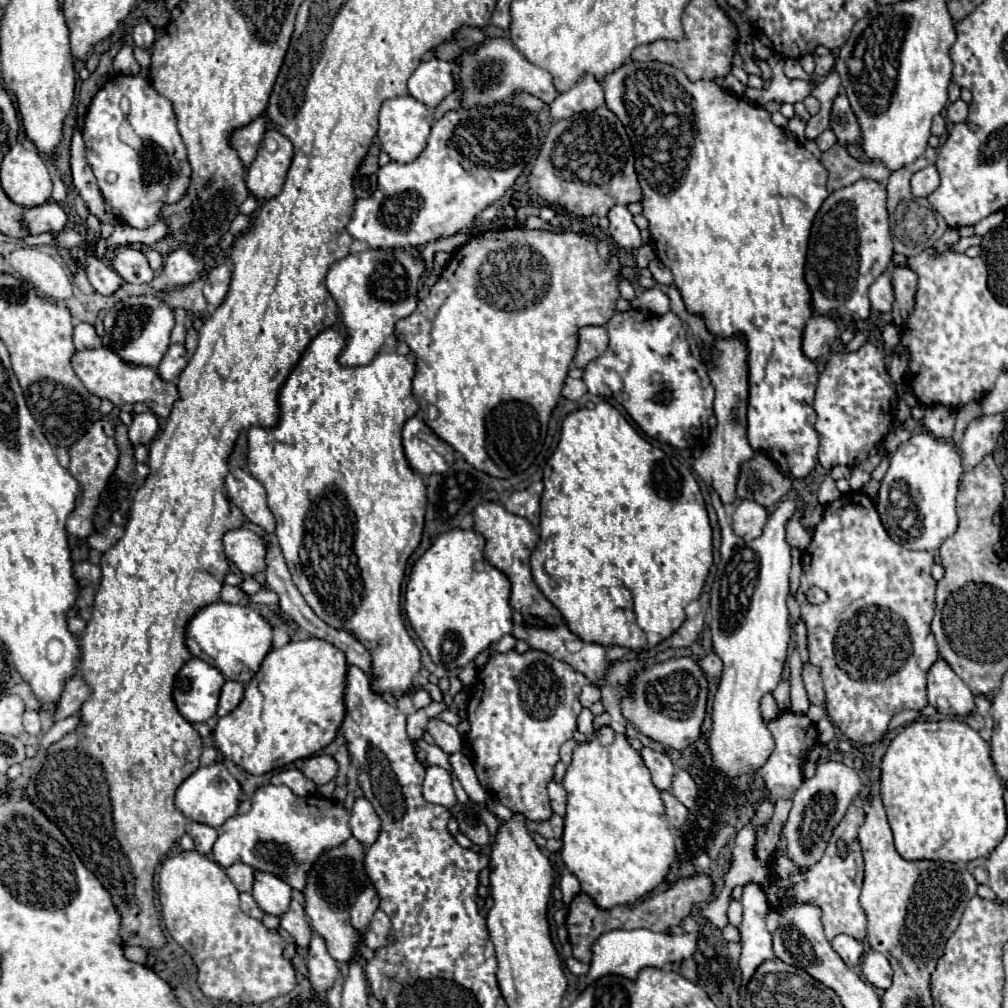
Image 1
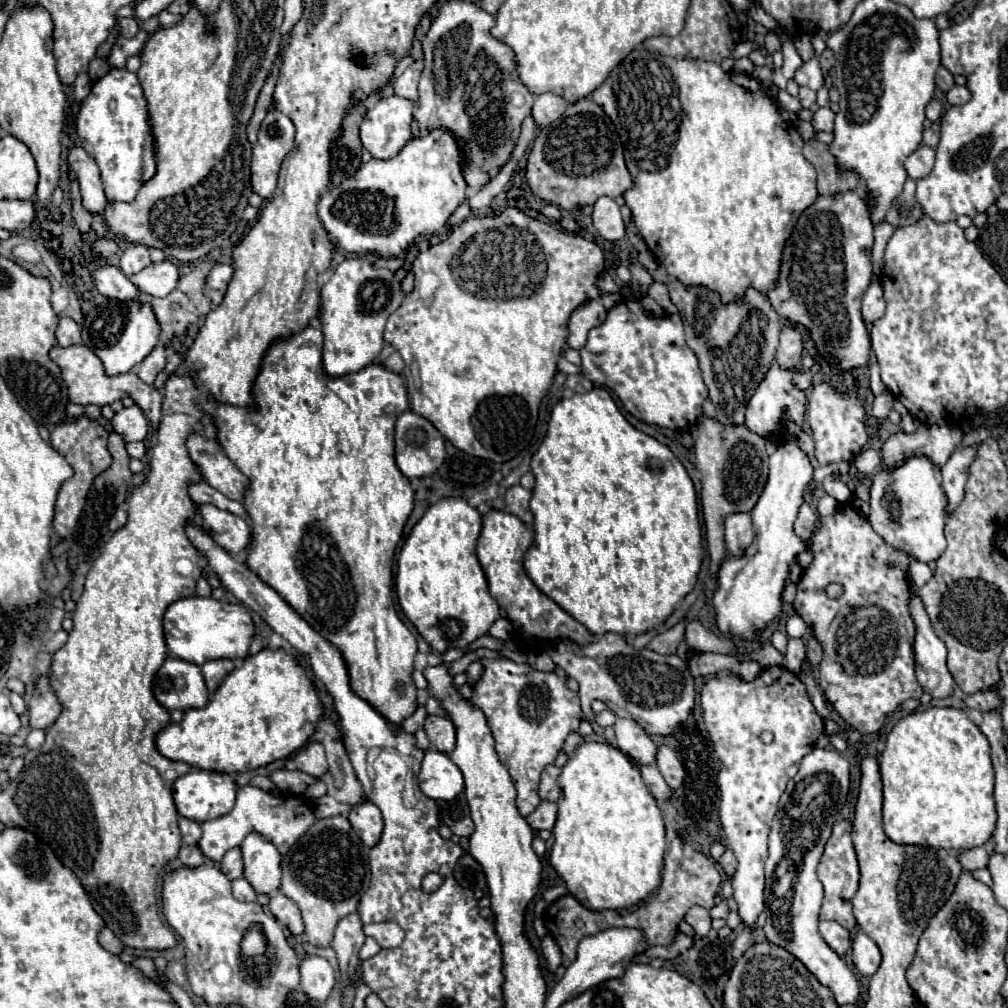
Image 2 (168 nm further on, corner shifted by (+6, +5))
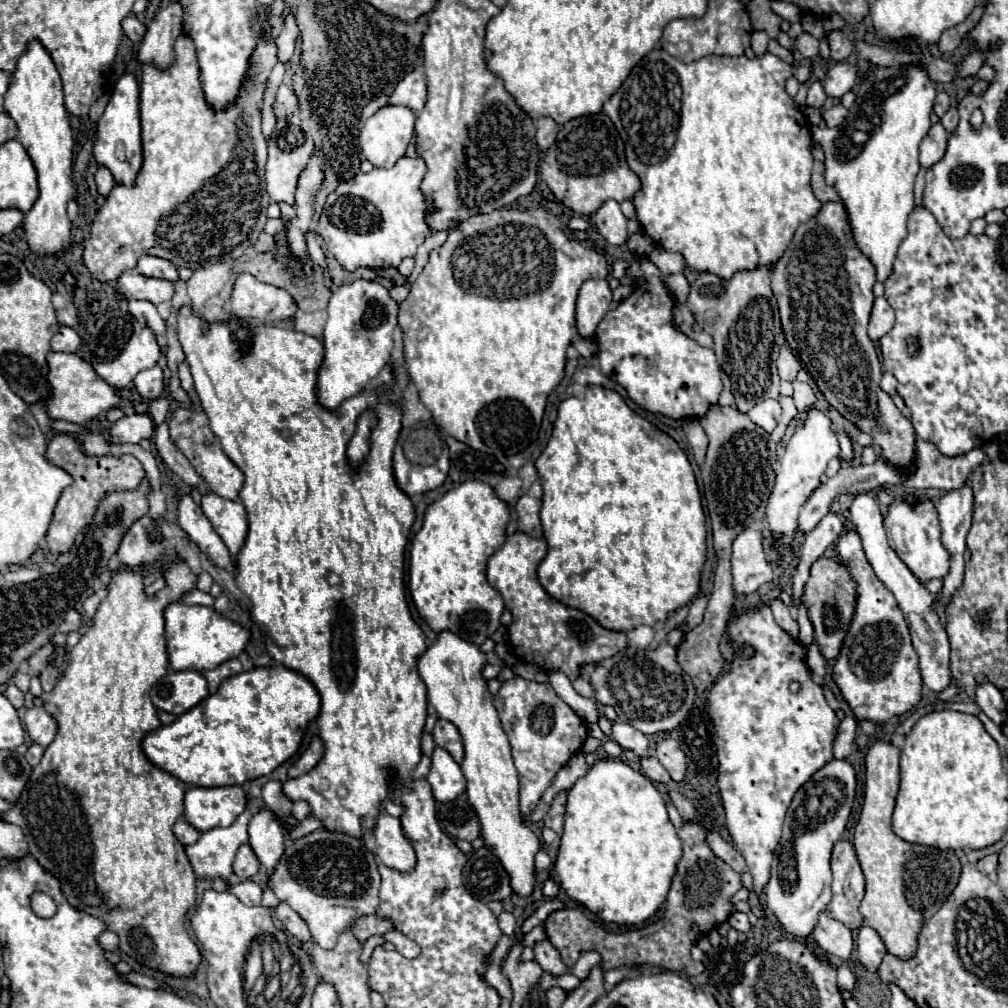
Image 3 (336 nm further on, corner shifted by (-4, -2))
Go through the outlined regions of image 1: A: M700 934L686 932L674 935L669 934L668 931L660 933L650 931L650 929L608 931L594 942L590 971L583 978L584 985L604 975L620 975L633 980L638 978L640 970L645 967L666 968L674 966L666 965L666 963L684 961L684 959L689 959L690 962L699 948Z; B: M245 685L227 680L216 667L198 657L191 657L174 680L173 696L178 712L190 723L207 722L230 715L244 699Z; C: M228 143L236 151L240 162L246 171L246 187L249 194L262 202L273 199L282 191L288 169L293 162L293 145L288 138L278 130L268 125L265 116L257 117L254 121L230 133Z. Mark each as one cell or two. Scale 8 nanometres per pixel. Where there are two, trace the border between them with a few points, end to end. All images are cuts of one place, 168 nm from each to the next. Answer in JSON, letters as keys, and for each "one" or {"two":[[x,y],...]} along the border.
{"A":"one","B":{"two":[[227,680],[221,686],[214,713],[216,717]]},"C":{"two":[[268,125],[263,132],[255,158],[246,170]]}}

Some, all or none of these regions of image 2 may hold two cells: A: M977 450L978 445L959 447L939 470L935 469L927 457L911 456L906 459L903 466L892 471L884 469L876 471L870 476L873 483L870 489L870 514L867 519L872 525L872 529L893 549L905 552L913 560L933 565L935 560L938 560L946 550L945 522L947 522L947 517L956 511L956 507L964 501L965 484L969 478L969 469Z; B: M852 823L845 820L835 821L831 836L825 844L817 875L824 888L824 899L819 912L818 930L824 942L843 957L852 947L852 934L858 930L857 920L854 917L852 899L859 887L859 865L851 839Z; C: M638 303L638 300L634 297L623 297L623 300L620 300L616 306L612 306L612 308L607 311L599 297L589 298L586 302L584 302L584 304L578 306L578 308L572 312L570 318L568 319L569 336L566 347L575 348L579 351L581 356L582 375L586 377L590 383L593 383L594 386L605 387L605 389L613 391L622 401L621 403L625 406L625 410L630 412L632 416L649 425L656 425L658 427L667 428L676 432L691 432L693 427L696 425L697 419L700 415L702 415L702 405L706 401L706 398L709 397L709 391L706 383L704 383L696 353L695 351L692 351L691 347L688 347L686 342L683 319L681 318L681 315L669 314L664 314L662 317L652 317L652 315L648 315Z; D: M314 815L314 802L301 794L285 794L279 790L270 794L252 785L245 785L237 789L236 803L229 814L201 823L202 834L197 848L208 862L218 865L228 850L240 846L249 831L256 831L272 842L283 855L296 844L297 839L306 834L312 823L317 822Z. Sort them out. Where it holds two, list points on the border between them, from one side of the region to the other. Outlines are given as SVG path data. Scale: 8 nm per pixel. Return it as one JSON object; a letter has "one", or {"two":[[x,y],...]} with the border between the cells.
{"A":{"two":[[938,470],[940,489],[946,501],[944,512],[947,516]]},"B":{"two":[[820,920],[833,919],[852,932]]},"C":{"two":[[607,311],[604,319],[587,333],[586,340],[579,350]]},"D":"one"}

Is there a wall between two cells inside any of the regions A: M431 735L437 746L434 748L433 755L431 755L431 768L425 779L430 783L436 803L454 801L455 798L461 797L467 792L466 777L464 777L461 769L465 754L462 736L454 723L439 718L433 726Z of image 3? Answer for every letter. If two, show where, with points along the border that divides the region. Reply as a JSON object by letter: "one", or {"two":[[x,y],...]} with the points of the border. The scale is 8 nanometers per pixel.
{"A":{"two":[[437,746],[443,748],[460,764]]}}

